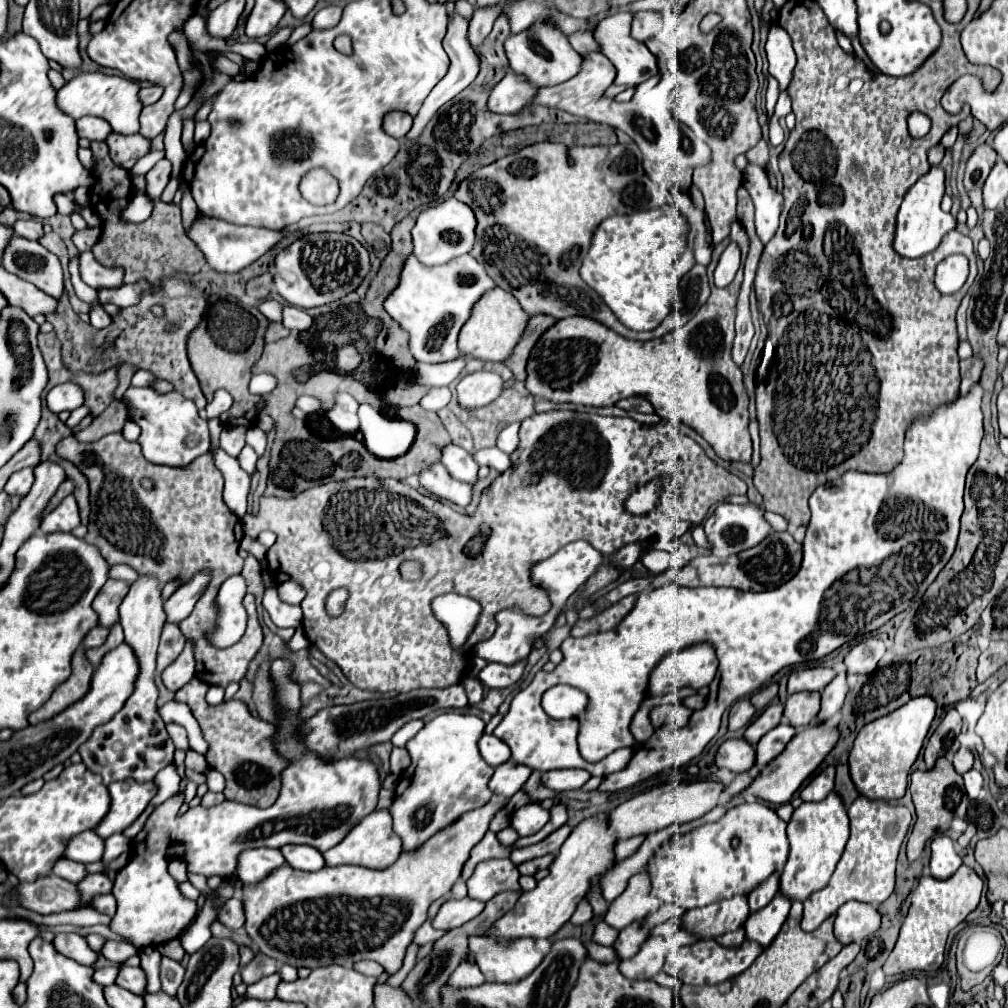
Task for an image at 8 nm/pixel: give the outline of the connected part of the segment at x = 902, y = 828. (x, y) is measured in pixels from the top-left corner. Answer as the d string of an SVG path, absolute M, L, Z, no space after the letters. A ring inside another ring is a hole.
M858 797L848 809L848 817L850 817L850 839L846 843L842 859L836 865L830 883L822 891L812 893L808 901L804 901L804 919L802 919L804 931L814 931L816 927L820 927L824 919L834 915L838 907L850 899L880 905L894 891L896 857L912 821L910 811L902 805L894 807L880 799L870 801L866 797Z

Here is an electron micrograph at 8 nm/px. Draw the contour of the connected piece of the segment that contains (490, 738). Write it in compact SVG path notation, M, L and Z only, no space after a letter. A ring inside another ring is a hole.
M482 735L478 741L478 747L480 747L480 755L484 757L484 761L492 767L498 767L510 759L510 749L494 735Z

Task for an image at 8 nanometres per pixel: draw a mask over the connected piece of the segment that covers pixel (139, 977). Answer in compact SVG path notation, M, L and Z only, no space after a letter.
M120 967L120 973L116 977L116 985L136 993L136 995L146 995L146 975L140 967Z

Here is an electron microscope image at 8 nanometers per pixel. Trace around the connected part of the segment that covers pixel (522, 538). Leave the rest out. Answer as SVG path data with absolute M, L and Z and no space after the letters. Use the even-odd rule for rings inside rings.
M550 411L550 413L536 413L536 415L532 415L532 417L528 417L528 419L524 419L524 421L522 421L522 425L520 425L520 447L518 447L518 449L516 449L516 451L514 451L514 453L512 453L512 461L514 461L514 469L512 469L512 471L506 471L506 473L502 473L502 475L500 475L500 477L498 477L498 479L496 479L496 481L494 481L494 483L492 483L492 485L490 485L490 487L488 487L488 491L484 491L484 495L482 495L482 501L480 501L480 505L478 505L478 509L476 509L476 513L474 513L474 515L462 515L462 513L458 513L458 511L454 511L454 509L452 509L452 507L448 507L448 505L446 505L446 503L442 503L442 501L438 501L438 499L434 499L434 497L430 497L430 495L422 495L422 493L418 493L418 491L416 491L416 489L414 489L414 487L410 487L410 485L408 485L408 483L402 483L402 481L396 481L396 479L376 479L376 477L356 477L356 479L346 479L346 481L336 481L336 483L324 483L324 485L318 485L318 487L312 487L312 489L308 489L308 491L304 491L304 493L300 493L300 495L296 495L296 497L292 497L292 499L278 499L278 497L262 497L262 501L260 501L260 513L258 513L258 515L244 515L244 517L242 517L242 519L241 519L241 523L242 523L242 529L243 529L243 531L244 531L244 534L245 534L245 535L247 535L247 536L250 536L250 537L253 537L253 538L255 538L255 537L257 537L257 535L258 535L258 534L259 534L259 533L260 533L260 532L261 532L261 531L272 531L272 533L276 533L276 543L274 543L274 547L272 547L272 549L270 549L270 551L268 551L268 555L266 555L266 559L268 559L268 565L270 565L270 575L272 575L272 577L280 577L280 573L282 573L282 575L284 575L284 577L290 577L290 579L294 579L294 581L296 581L296 583L300 583L300 585L302 585L302 587L304 587L304 589L306 589L306 599L304 599L304 601L302 601L302 605L300 605L300 607L302 607L302 611L304 611L304 621L302 621L302 627L304 627L304 633L306 633L306 637L308 637L308 641L310 641L310 643L312 643L312 645L316 645L316 647L318 647L318 649L320 649L320 651L322 651L322 653L324 653L324 655L326 655L326 657L328 657L328 659L332 659L332 661L334 661L334 663L336 663L336 665L338 665L338 667L340 667L340 669L342 669L342 671L344 671L344 675L346 675L346 677L348 677L348 679L350 679L350 681L352 681L352 683L354 683L354 685L356 685L356 687L358 687L358 689L366 689L366 691L398 691L398 693L406 693L406 691L412 691L412 689L420 689L420 687L450 687L450 685L454 685L454 683L458 683L458 679L460 679L460 675L462 675L462 673L464 673L464 669L466 669L466 665L468 665L468 657L466 657L466 653L456 653L456 651L452 651L452 647L450 647L450 643L448 643L448 633L446 633L446 629L444 629L444 627L442 627L442 625L440 625L440 623L438 623L438 621L436 621L436 617L434 617L434 615L432 615L432 611L430 611L430 601L432 601L432 597L436 597L436 595L442 595L442 593L448 593L448 591L452 591L452 593L460 593L460 595L468 595L468 597L472 597L472 599L476 599L476 601L478 601L478 603L480 603L480 605L482 605L482 615L480 615L480 619L478 619L478 627L476 627L476 629L474 629L474 631L472 631L472 641L470 641L470 647L472 647L472 649L474 649L474 645L476 645L476 643L480 643L480 641L486 641L486 639L490 639L490 637L492 637L492 633L494 633L494 629L496 629L496 621L494 621L494 615L496 615L496 613L498 613L498 611L502 611L502 609L506 609L506 607L512 607L512 605L518 605L518 607L520 607L520 609L524 609L524 611L526 611L526 613L528 613L528 615L544 615L544 614L546 614L546 613L548 613L548 611L549 611L549 609L550 609L550 608L551 608L551 603L550 603L550 599L549 599L549 596L548 596L548 594L547 594L547 593L544 593L544 591L542 591L542 589L538 589L538 587L534 587L534 585L532 585L532 583L530 583L530 577L528 577L528 567L530 567L530 563L536 563L536 561L540 561L540 559L546 559L546 557L550 557L550 555L554 555L554 553L556 553L556 551L558 551L558 549L560 549L560 547L564 547L564 545L568 545L568 543L572 543L572 541L578 541L578 539L582 539L582 541L588 541L588 543L590 543L590 545L592 545L592 547L594 547L594 549L598 549L598 551L600 551L600 553L614 553L614 551L618 551L618 549L620 549L620 547L624 547L624 545L628 545L628 543L640 543L640 541L652 541L652 537L656 537L656 535L658 535L658 533L660 533L660 531L662 531L662 529L664 529L664 527L666 527L666 525L668 525L668 505L670 505L670 503L668 503L668 499L664 499L664 497L660 497L660 505L658 505L658 507L656 507L656 509L654 509L654 511L650 511L650 513L648 513L648 515L634 515L634 513L630 513L630 511L626 511L626 509L624 509L624 501L626 501L626 499L628 499L628 495L630 495L630 493L632 493L632 491L636 491L636 489L638 489L638 487L644 487L644 483L650 483L650 481L652 481L652 479L658 479L658 477L670 477L670 482L669 482L669 483L668 483L668 484L666 484L666 485L665 485L665 487L664 487L664 491L672 491L672 492L673 492L673 493L674 493L674 495L675 495L675 489L676 489L676 488L677 488L677 486L676 486L676 485L682 485L682 488L683 488L683 489L682 489L682 491L683 491L683 492L682 492L682 493L683 493L683 494L684 494L684 488L685 488L685 497L682 497L682 498L683 498L683 501L684 501L684 508L685 508L685 514L682 514L682 516L681 516L681 519L682 519L682 520L687 520L687 521L690 521L690 522L691 522L691 523L701 523L701 522L702 522L702 521L704 521L704 519L706 519L706 515L708 515L708 509L710 509L710 507L712 507L712 505L718 505L718 503L724 503L724 499L726 499L726 497L730 497L730 495L746 495L746 483L744 483L744 481L742 481L742 479L738 479L738 477L736 477L736 475L732 475L732 473L730 473L730 471L726 471L726 469L724 469L724 467L723 467L723 466L720 466L720 465L716 465L716 463L714 463L714 461L712 461L712 459L710 459L710 457L708 457L708 455L706 455L706 453L704 453L704 449L702 449L702 447L700 447L700 445L698 445L698 443L696 443L696 441L694 441L694 439L690 439L690 437L688 437L688 435L684 435L684 433L680 433L680 429L678 429L678 427L676 427L676 423L668 423L668 421L660 421L660 423L656 423L656 425L652 425L652 427L644 427L644 425L642 425L642 423L636 423L636 421L632 421L632 419L630 419L630 417L602 417L602 415L596 415L596 413L578 413L578 411ZM634 435L644 435L644 437L646 437L646 445L644 445L644 444L645 444L645 443L630 443L630 439L632 439L632 437L634 437ZM404 559L418 559L418 561L422 561L422 565L424 565L424 575L422 575L422 579L420 579L420 581L404 581L404 579L402 579L402 577L400 577L400 573L398 573L398 565L400 565L400 563L402 563L402 561L404 561ZM340 587L344 587L344 589L346 589L346 591L348 591L348 599L346 599L346 605L344 605L344 611L342 611L342 613L340 613L340 615L338 615L338 617L332 617L332 615L328 615L328 611L326 611L326 599L328 599L328 595L330 595L330 593L332 593L332 591L334 591L334 589L340 589Z

